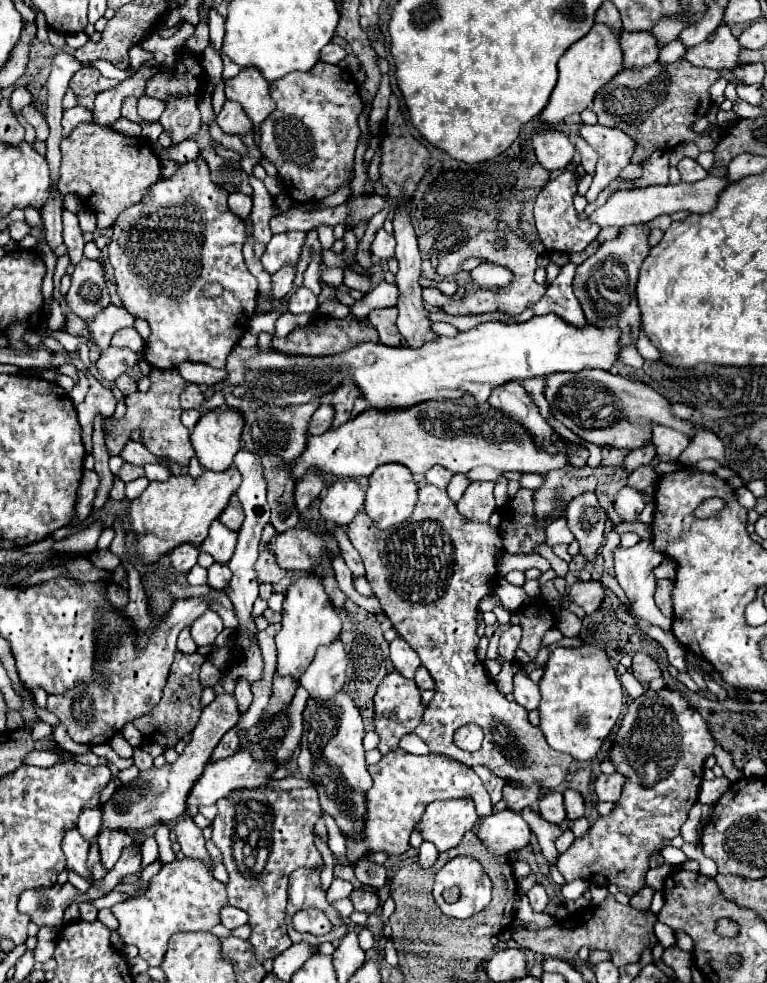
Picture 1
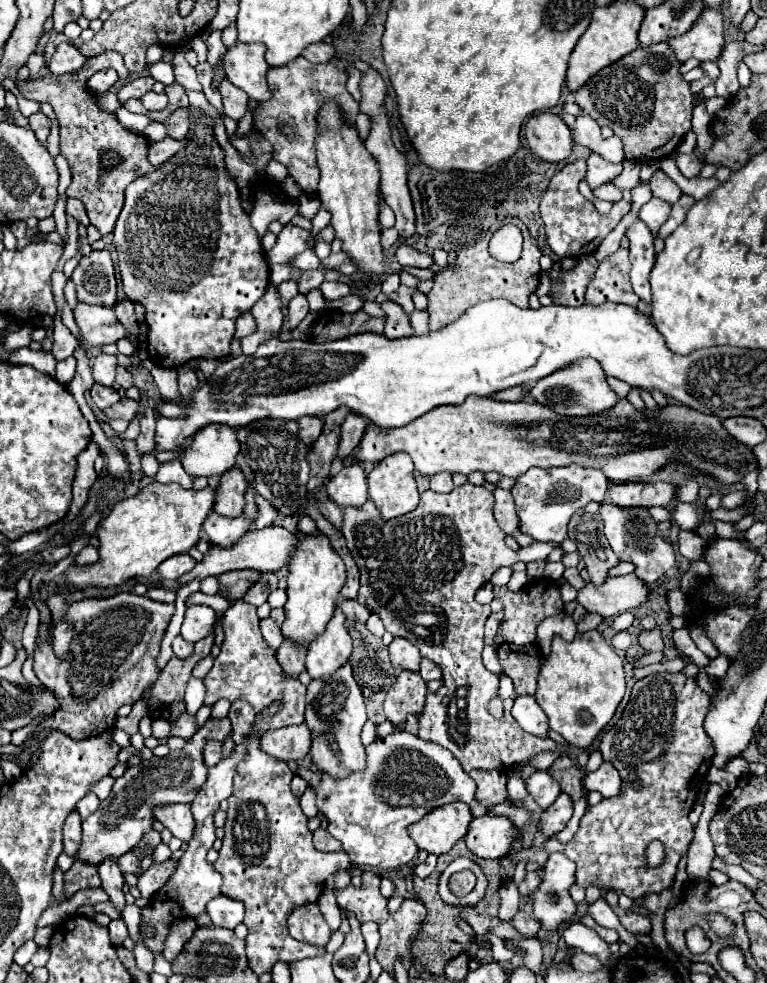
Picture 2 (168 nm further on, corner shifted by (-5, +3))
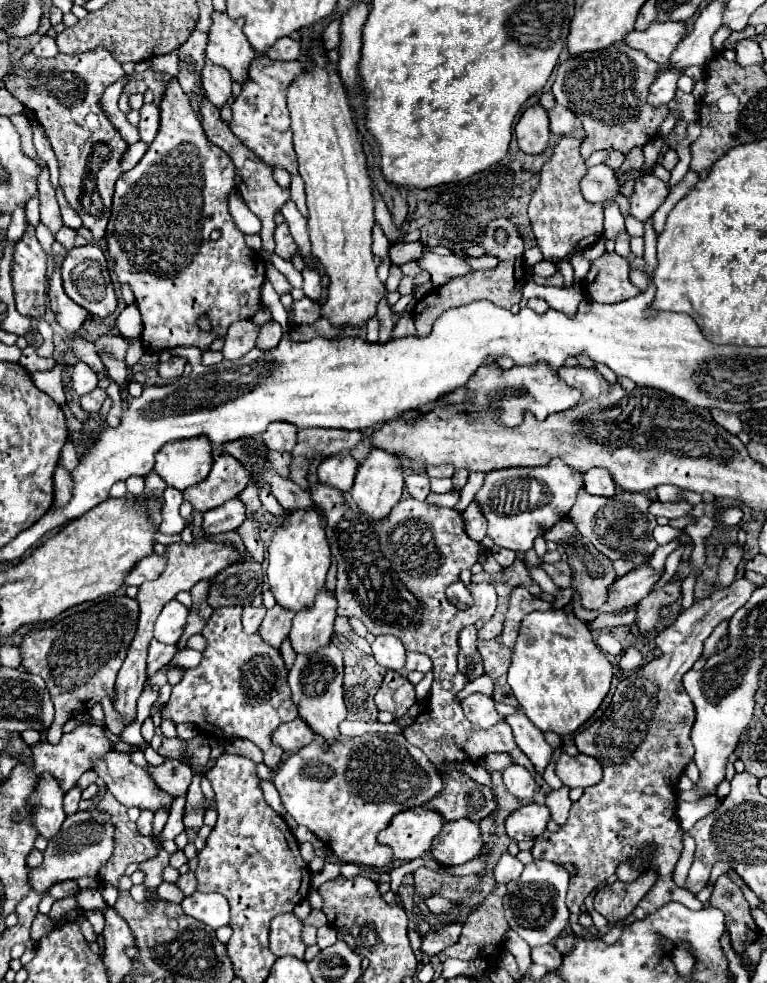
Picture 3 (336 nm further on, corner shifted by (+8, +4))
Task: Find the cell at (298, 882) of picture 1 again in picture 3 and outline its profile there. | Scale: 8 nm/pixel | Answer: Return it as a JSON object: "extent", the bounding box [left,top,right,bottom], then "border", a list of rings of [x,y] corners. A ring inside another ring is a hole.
{"extent":[269,912,305,958],"border":[[[287,912],[283,916],[275,916],[271,920],[271,936],[269,936],[269,948],[275,956],[297,956],[303,958],[305,944],[301,940],[303,920],[297,918],[293,912]]]}

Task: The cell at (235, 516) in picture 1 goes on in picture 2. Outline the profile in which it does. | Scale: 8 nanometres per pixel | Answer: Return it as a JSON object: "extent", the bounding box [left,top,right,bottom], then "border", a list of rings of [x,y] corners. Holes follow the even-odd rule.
{"extent":[214,465,248,517],"border":[[[234,465],[228,473],[224,473],[216,485],[216,501],[214,511],[224,517],[238,517],[244,511],[244,493],[248,489],[248,477],[244,477],[242,469]]]}

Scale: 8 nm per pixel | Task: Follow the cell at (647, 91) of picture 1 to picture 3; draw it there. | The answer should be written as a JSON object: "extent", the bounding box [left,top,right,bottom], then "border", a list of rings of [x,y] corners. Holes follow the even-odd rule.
{"extent":[553,42,669,158],"border":[[[625,42],[613,44],[603,52],[585,52],[583,56],[569,58],[559,66],[553,94],[559,104],[575,112],[587,132],[587,138],[581,144],[583,158],[589,158],[591,152],[603,148],[627,154],[635,146],[643,148],[659,136],[659,128],[669,116],[669,108],[653,108],[647,102],[649,86],[655,82],[659,72],[659,64],[655,64],[645,52],[635,50]]]}

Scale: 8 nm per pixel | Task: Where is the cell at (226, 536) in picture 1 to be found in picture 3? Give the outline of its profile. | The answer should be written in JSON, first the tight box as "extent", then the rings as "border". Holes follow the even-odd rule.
{"extent":[201,498,245,536],"border":[[[235,498],[215,510],[205,512],[201,530],[203,530],[203,534],[215,536],[215,534],[237,530],[243,524],[243,520],[245,520],[245,506],[241,504],[239,498]]]}

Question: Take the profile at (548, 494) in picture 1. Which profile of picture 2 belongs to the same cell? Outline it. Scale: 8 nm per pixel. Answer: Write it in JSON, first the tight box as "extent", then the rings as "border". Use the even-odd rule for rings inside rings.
{"extent":[510,465,608,543],"border":[[[580,465],[548,467],[548,469],[528,469],[520,475],[510,489],[516,501],[516,515],[520,519],[520,531],[530,535],[534,541],[542,543],[562,543],[566,535],[566,525],[570,517],[586,507],[590,501],[602,503],[608,491],[608,479],[600,469],[586,469]]]}

